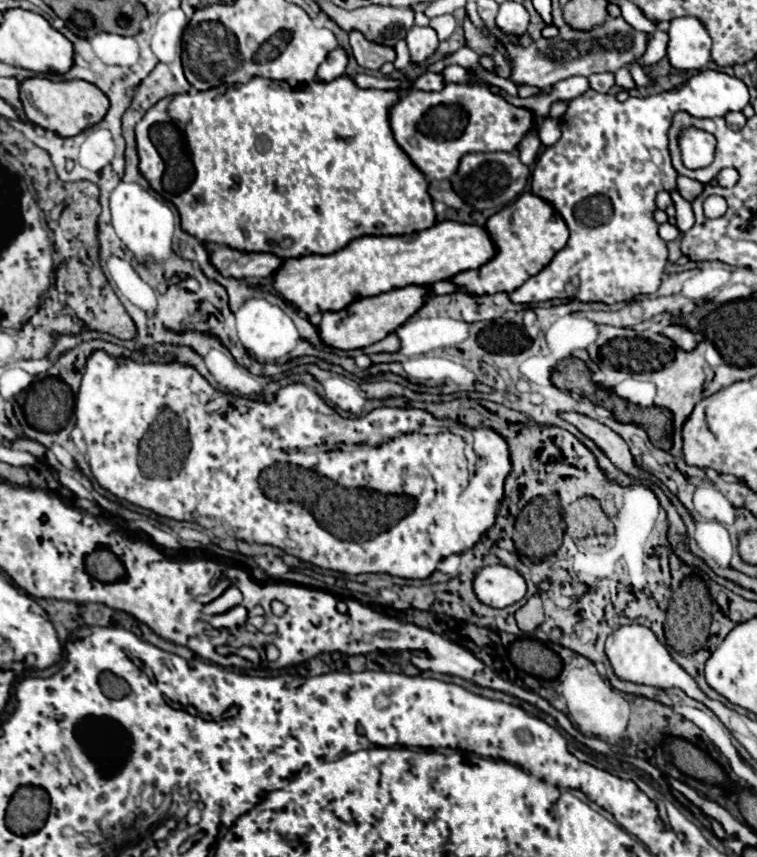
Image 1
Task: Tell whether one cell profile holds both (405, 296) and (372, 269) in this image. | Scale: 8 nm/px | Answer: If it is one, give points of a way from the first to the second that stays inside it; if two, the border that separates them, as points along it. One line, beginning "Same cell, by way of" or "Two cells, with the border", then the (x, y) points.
Two cells, with the border (326, 312), (344, 310), (344, 307), (356, 302), (356, 299), (373, 297), (392, 289), (406, 287), (406, 285), (431, 286)

